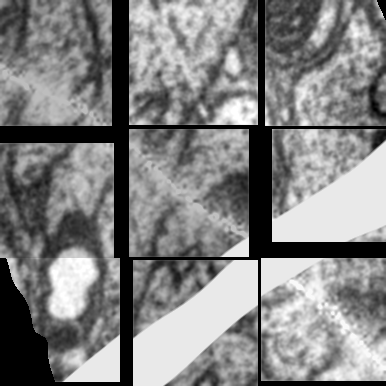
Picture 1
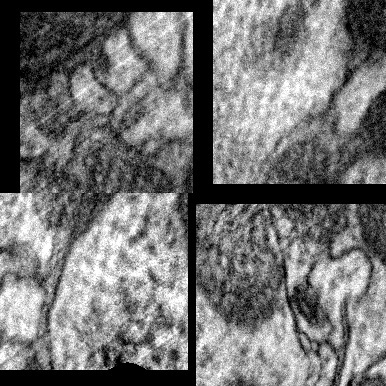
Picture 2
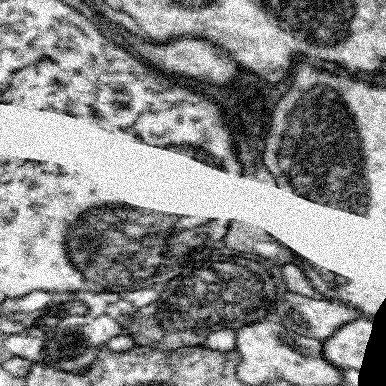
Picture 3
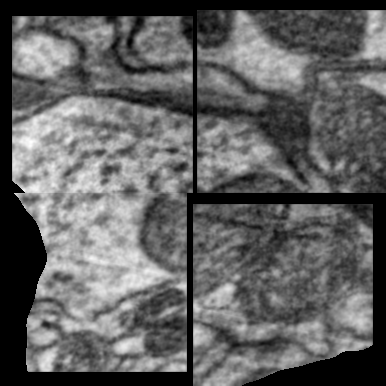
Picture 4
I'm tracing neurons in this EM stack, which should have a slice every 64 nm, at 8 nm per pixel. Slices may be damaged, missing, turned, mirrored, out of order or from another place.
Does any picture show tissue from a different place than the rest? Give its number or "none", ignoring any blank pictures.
1

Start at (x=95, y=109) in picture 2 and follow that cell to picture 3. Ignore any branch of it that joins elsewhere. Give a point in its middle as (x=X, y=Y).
(x=297, y=283)

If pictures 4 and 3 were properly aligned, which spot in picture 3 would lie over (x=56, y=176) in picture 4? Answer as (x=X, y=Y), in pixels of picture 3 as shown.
(x=7, y=69)

